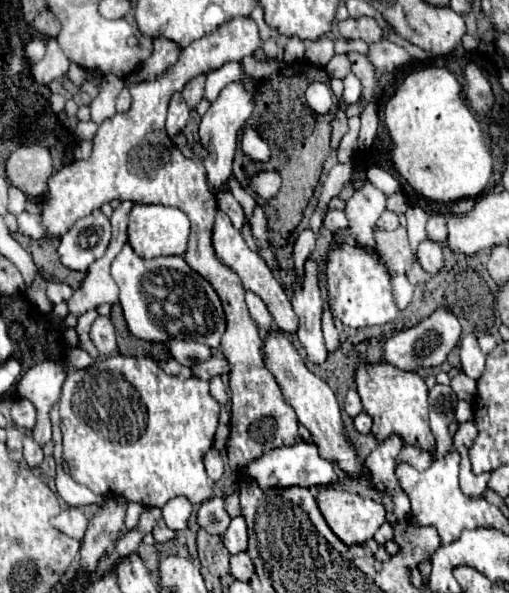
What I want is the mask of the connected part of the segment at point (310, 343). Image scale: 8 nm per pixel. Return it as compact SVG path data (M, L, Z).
M314 260L306 262L306 274L302 288L292 296L292 308L300 318L298 340L308 354L312 364L324 364L328 358L324 338L322 338L322 296L318 288L318 264Z

